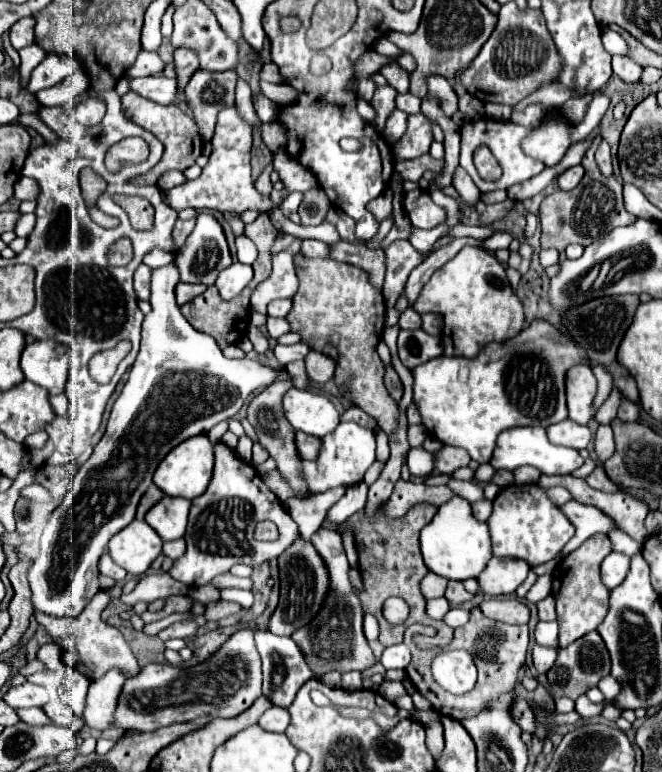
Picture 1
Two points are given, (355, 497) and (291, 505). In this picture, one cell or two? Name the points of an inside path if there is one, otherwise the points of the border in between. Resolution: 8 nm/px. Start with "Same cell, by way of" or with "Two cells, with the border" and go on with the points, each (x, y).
Two cells, with the border (323, 526), (323, 521), (329, 509), (345, 495), (346, 488)

